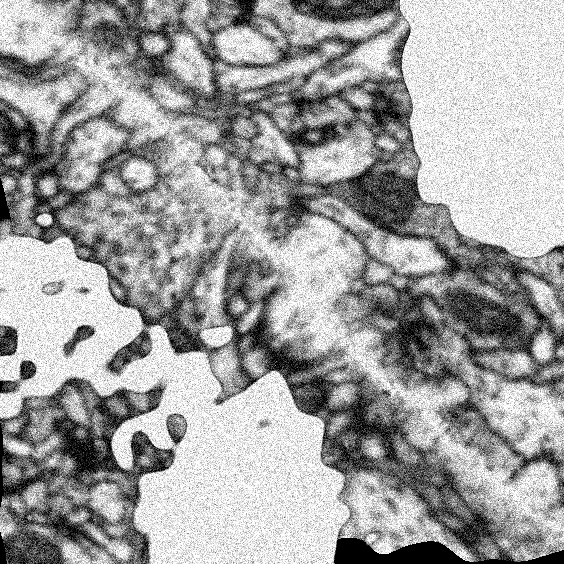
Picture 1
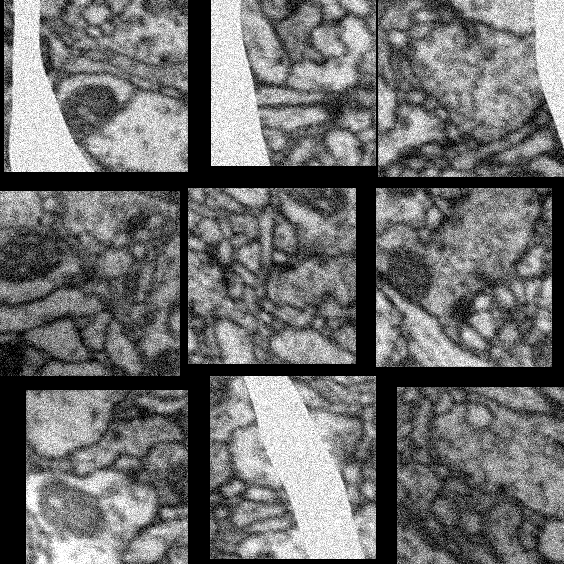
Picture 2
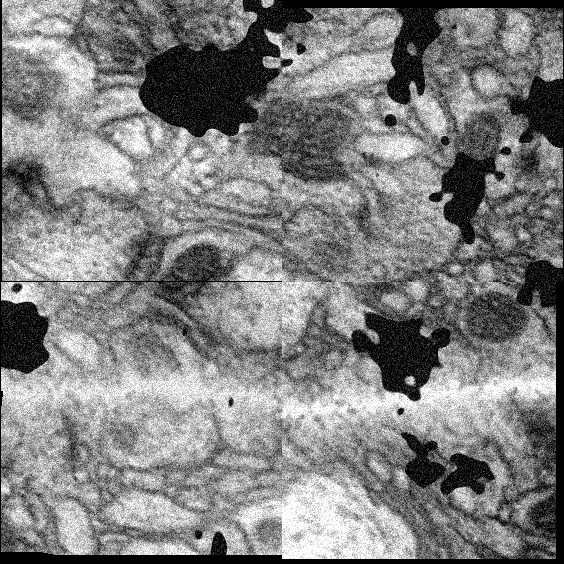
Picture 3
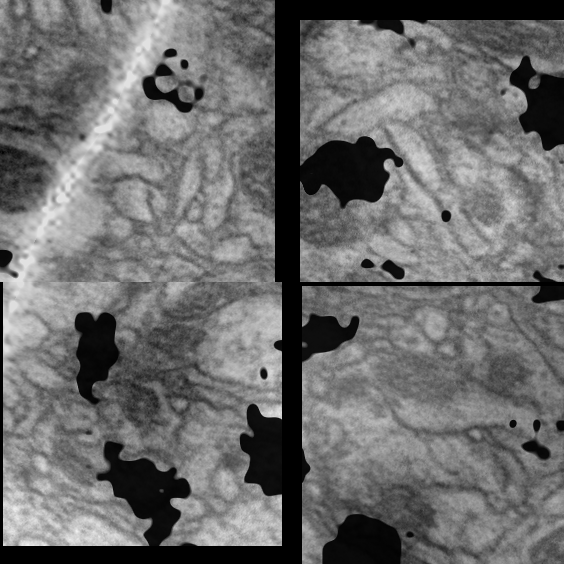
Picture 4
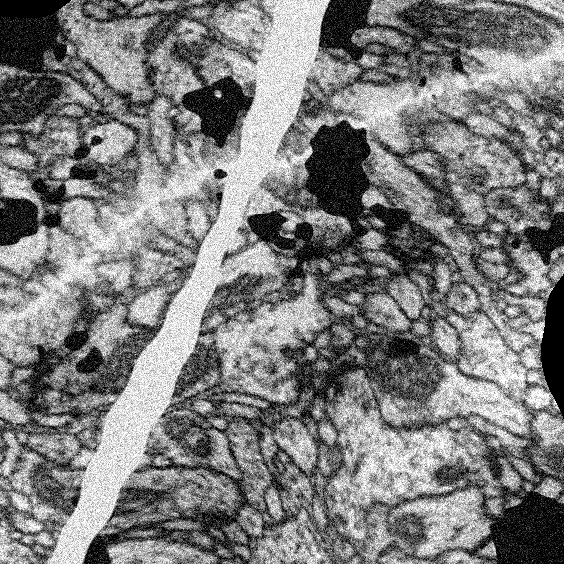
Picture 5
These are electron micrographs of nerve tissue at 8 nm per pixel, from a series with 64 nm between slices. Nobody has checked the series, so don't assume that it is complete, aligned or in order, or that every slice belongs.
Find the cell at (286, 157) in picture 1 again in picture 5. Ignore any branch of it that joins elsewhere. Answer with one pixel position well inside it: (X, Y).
(163, 139)

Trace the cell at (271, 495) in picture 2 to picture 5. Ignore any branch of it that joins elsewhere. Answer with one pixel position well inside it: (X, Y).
(254, 524)

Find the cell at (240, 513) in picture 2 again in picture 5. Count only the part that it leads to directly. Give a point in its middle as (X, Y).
(234, 533)

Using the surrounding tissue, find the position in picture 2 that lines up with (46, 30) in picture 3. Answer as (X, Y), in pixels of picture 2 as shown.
(108, 466)

